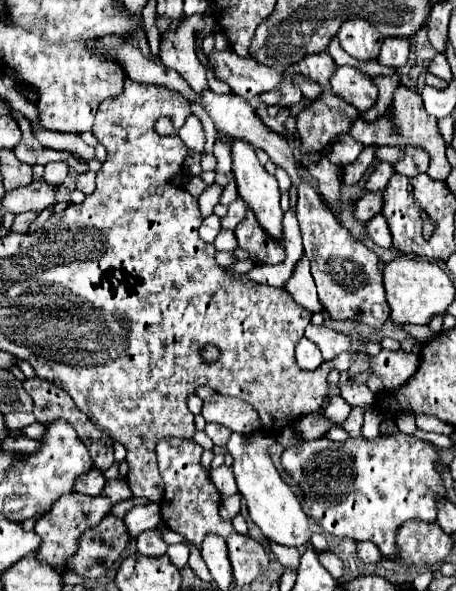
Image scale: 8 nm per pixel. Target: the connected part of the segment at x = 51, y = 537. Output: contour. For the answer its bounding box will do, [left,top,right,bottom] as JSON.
[35,480,133,574]

